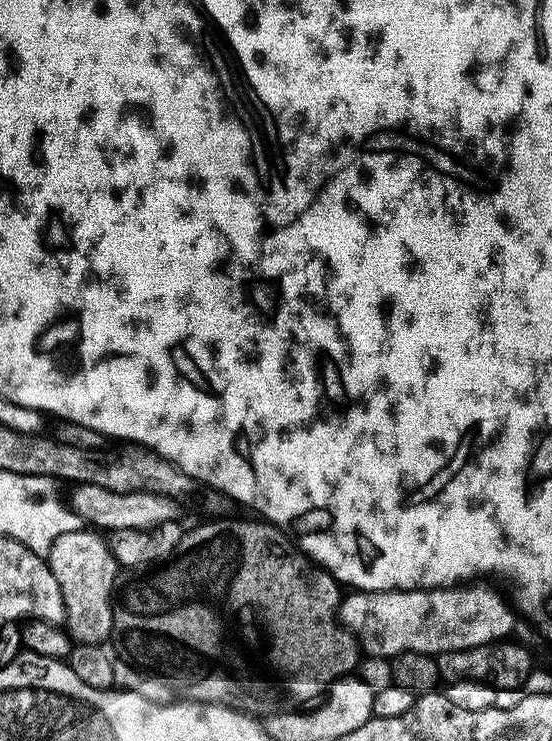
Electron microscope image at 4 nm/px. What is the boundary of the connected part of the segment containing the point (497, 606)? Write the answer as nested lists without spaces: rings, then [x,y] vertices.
[[[468,582],[463,586],[446,588],[414,588],[394,592],[365,592],[352,590],[343,597],[338,613],[344,627],[350,629],[369,656],[395,658],[402,652],[457,652],[483,644],[495,644],[511,637],[516,628],[516,616],[512,608],[492,588],[480,582]]]

